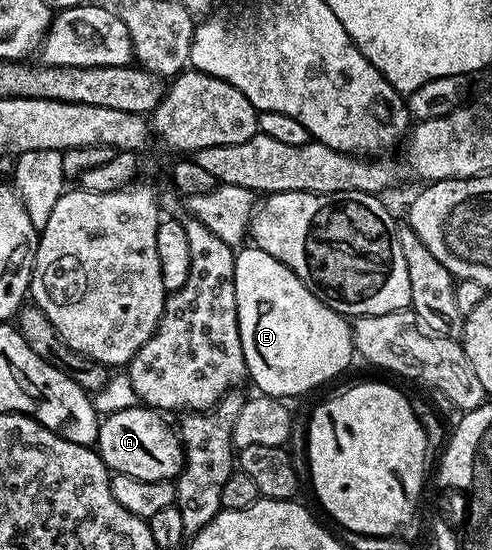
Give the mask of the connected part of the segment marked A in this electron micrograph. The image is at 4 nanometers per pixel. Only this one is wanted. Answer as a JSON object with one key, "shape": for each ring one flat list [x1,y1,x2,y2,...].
{"shape":[[144,404,132,406,123,412,104,415,97,427,95,449,107,469,113,474,135,476,135,480,168,482,176,479,177,475,181,473,181,465,185,463,185,450,181,446,178,431,174,427,172,430,161,418,164,417,158,411]]}

